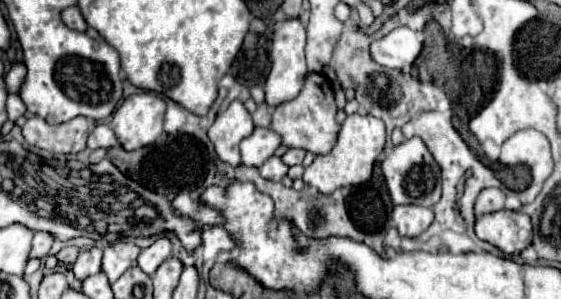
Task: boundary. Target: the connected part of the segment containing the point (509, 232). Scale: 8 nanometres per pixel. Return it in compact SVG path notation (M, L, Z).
M495 211L477 219L475 233L507 255L521 253L531 245L531 219L521 211Z

